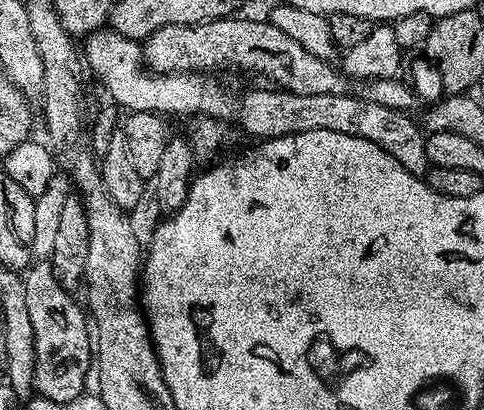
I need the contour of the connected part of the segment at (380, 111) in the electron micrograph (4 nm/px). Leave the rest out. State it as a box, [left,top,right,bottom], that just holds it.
[82,27,430,177]

